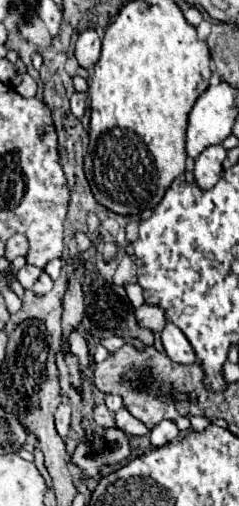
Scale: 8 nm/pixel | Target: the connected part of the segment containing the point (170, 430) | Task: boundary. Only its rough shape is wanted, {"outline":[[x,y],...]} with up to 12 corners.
{"outline":[[174,421],[158,423],[150,433],[154,447],[178,437]]}

